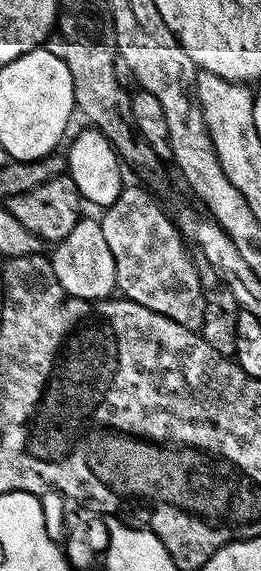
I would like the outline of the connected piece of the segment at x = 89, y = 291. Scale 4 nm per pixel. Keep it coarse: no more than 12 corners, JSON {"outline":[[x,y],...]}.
{"outline":[[82,216],[51,261],[68,297],[114,297],[115,256]]}

